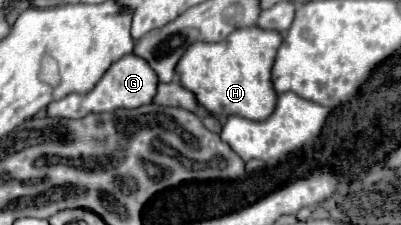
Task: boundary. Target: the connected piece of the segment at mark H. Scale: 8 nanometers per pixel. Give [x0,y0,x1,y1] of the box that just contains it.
[178,26,282,120]

